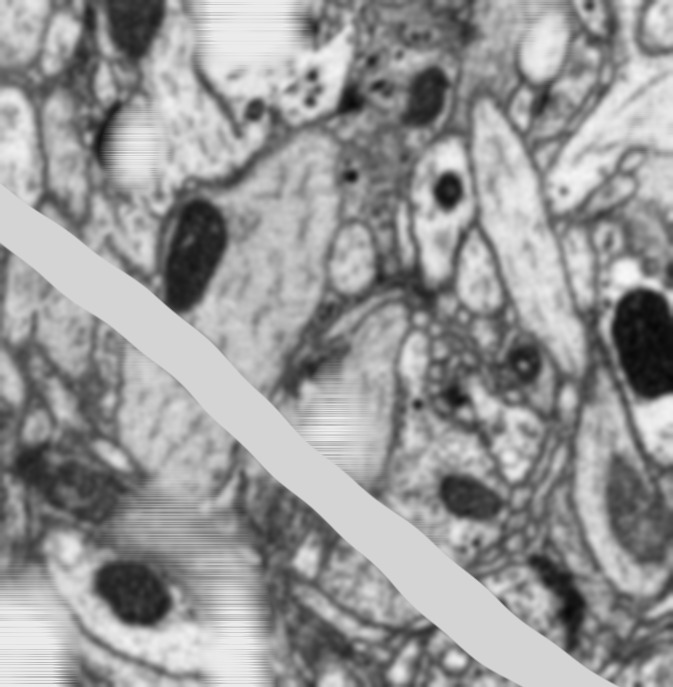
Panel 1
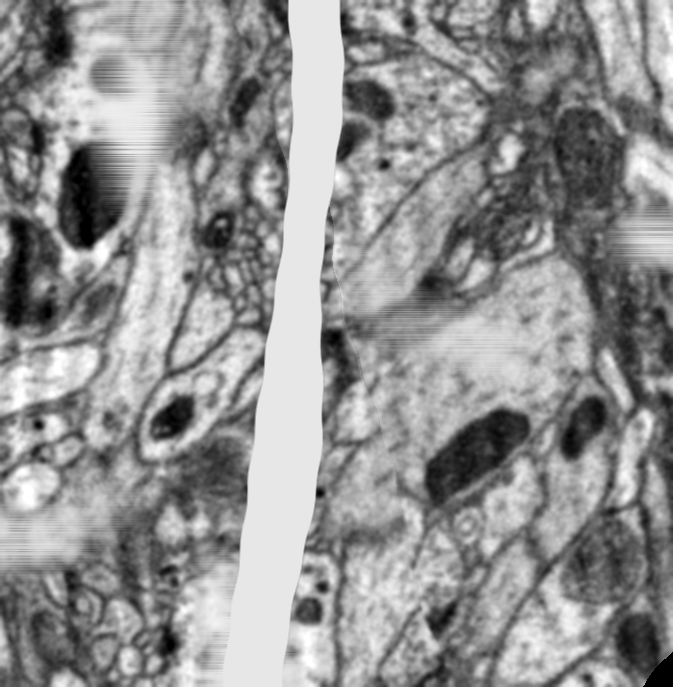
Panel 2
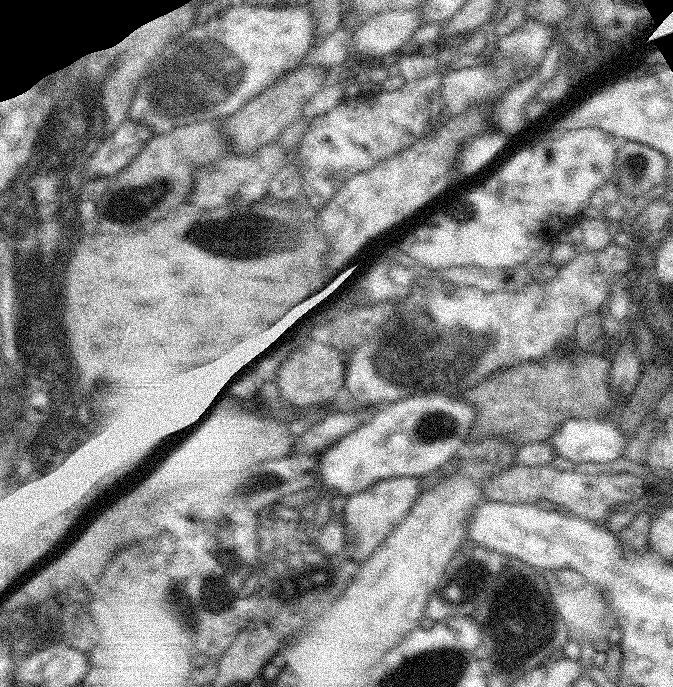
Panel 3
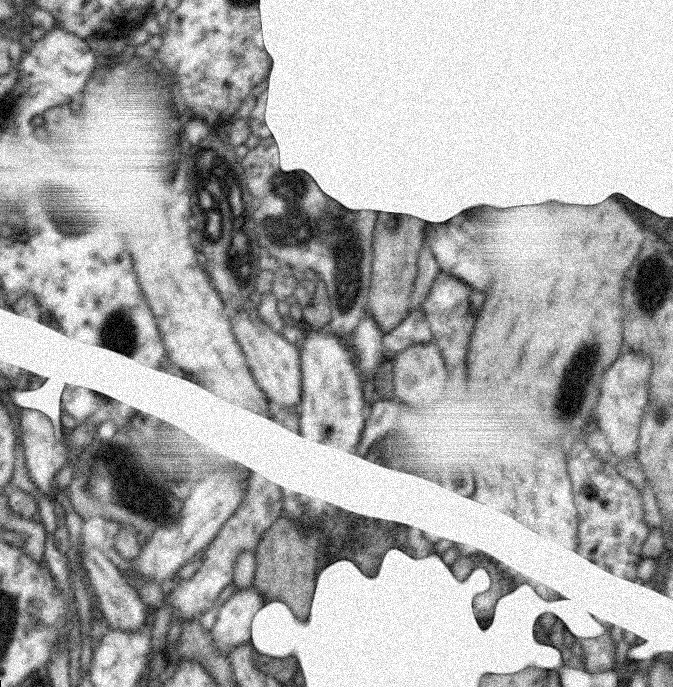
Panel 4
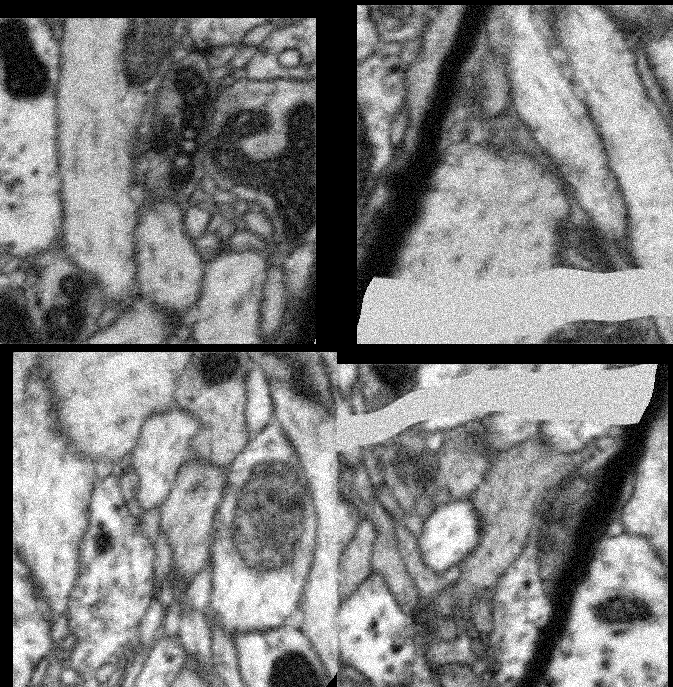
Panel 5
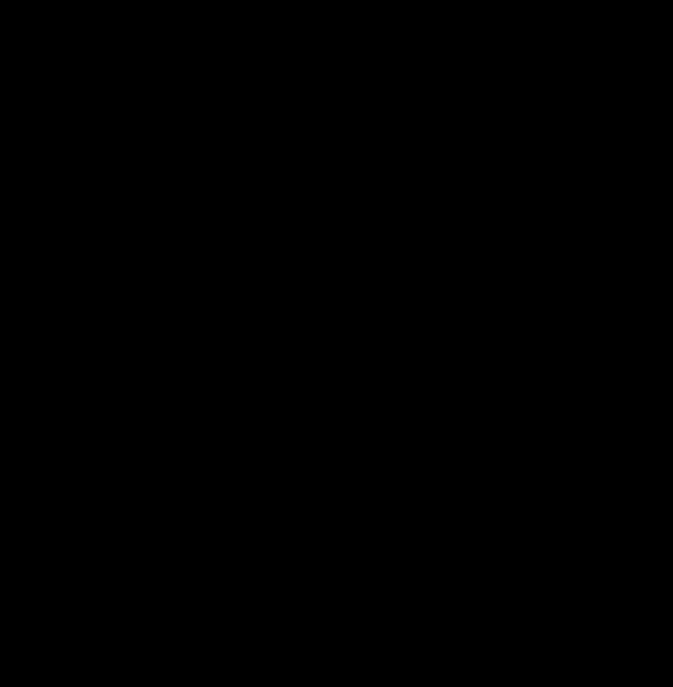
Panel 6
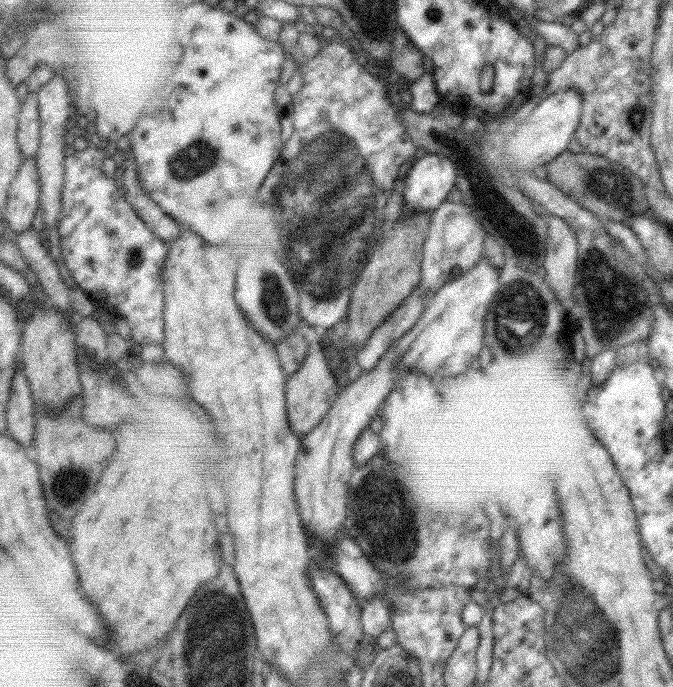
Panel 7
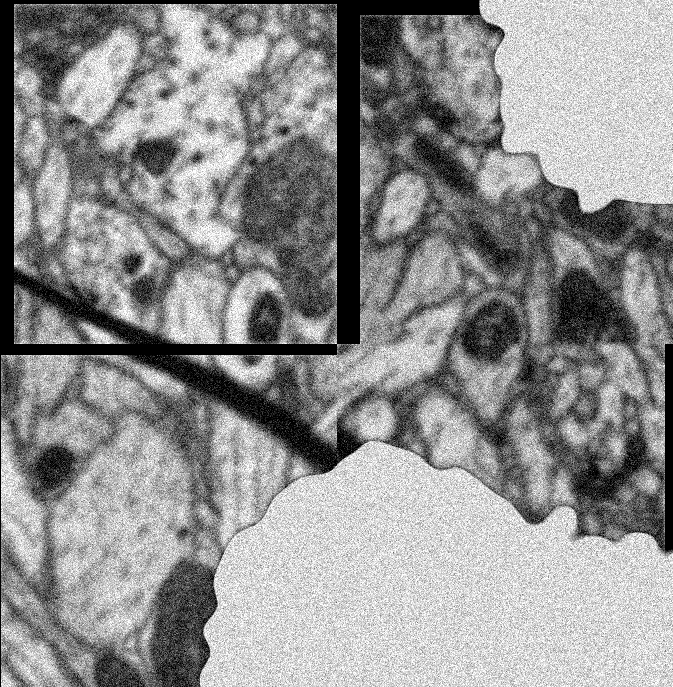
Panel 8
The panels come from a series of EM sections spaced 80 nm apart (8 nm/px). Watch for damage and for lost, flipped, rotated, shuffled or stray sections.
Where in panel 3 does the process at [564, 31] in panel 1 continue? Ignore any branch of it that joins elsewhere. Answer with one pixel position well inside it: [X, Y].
[591, 443]

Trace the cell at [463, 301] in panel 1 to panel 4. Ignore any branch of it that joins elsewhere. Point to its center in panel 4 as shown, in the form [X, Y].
[272, 361]

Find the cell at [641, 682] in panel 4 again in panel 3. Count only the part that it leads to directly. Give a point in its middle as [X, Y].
[475, 15]

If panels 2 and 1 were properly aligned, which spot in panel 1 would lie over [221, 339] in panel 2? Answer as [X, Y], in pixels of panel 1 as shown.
[457, 284]

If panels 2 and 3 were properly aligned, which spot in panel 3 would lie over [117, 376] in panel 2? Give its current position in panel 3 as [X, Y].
[474, 498]

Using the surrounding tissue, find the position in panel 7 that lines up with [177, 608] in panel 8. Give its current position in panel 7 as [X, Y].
[200, 627]

